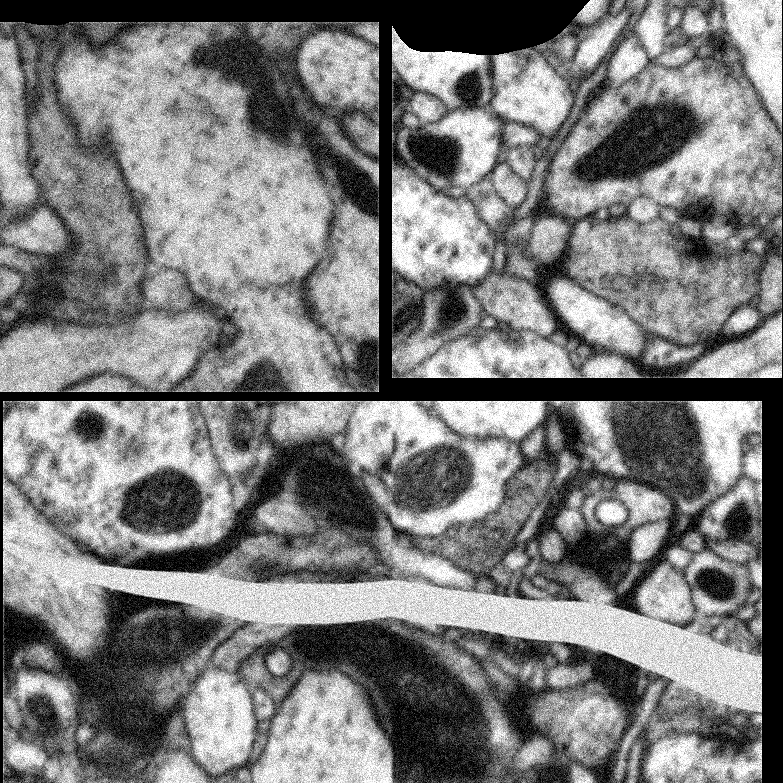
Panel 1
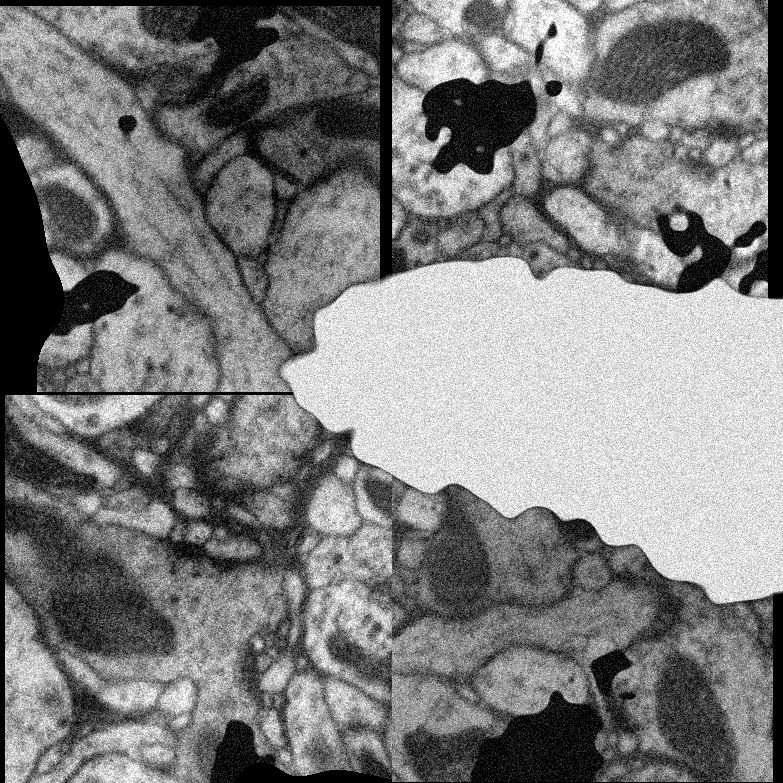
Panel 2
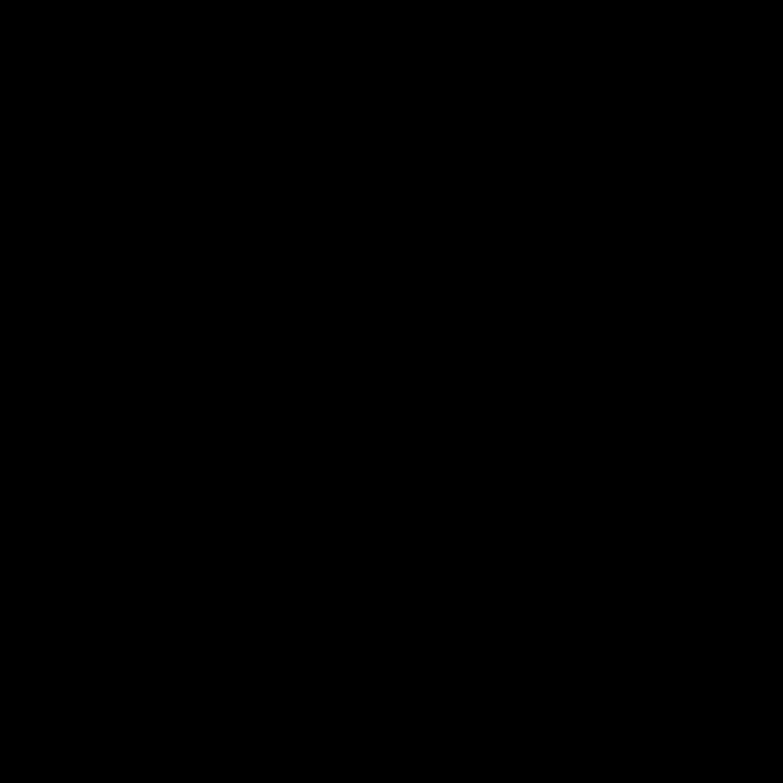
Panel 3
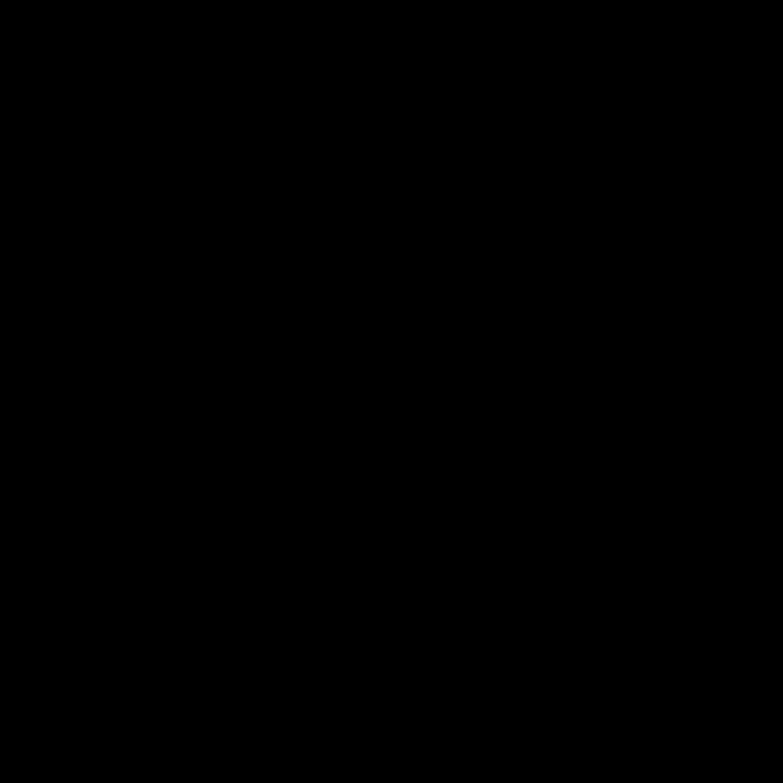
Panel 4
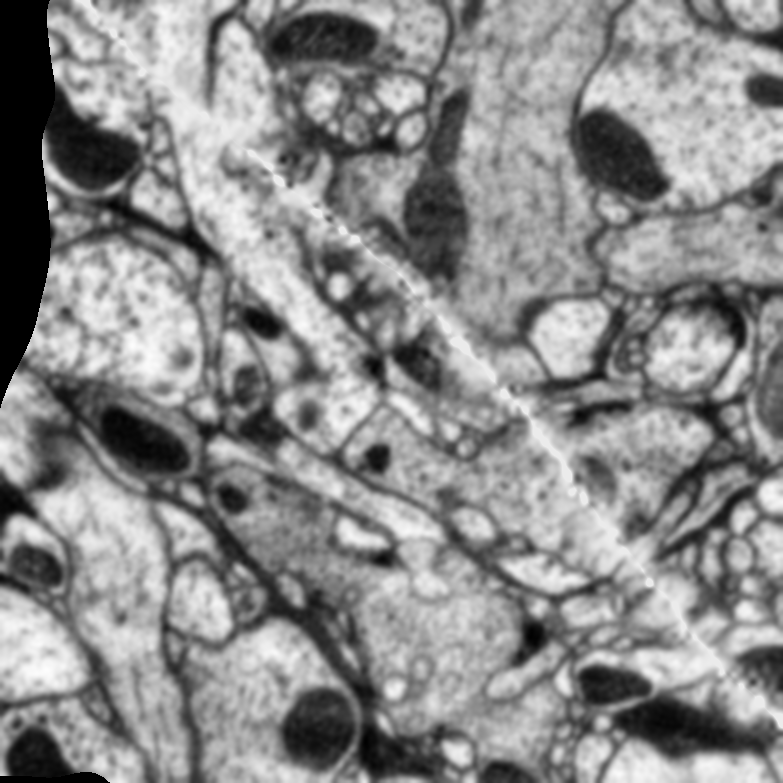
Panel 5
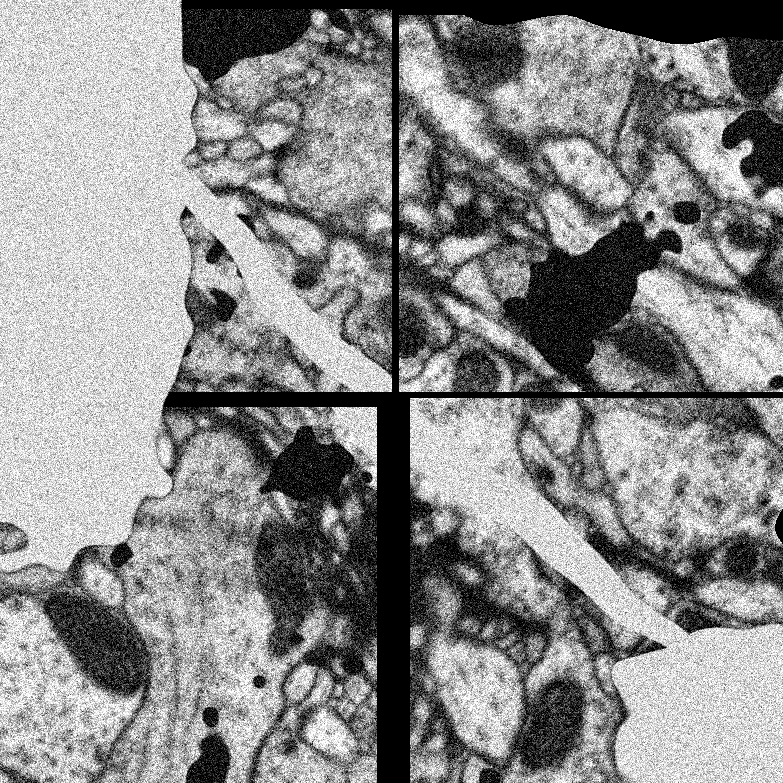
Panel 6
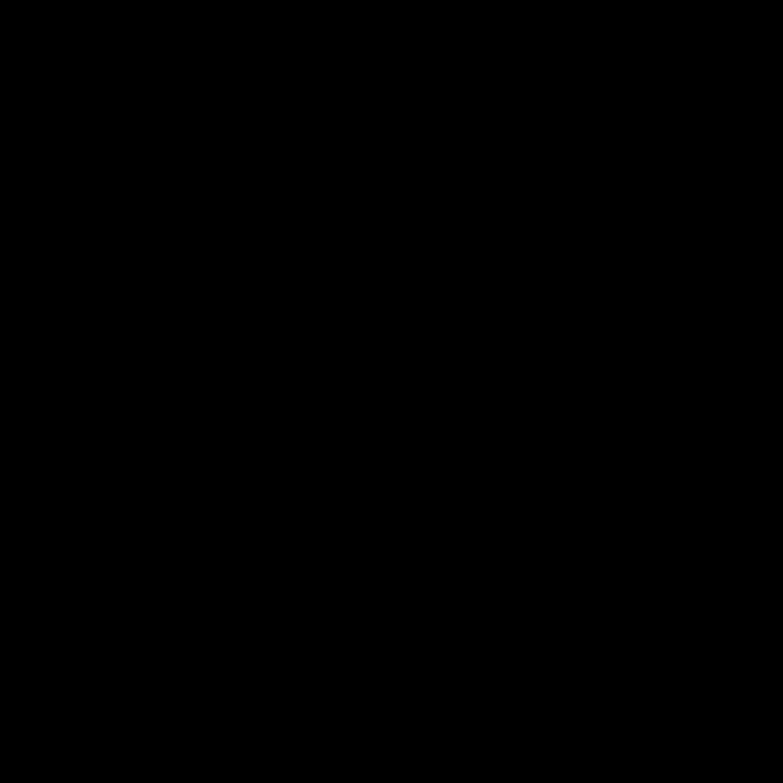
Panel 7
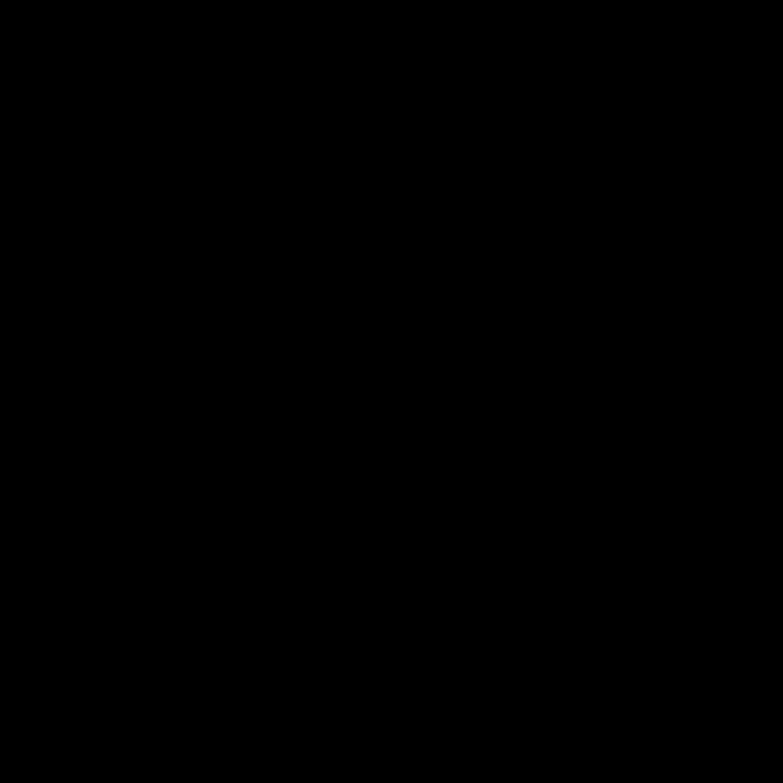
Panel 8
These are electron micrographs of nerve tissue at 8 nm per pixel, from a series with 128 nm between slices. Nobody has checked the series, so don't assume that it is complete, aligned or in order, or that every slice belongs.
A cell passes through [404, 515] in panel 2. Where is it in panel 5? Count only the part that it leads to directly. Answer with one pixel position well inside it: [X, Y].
[398, 93]

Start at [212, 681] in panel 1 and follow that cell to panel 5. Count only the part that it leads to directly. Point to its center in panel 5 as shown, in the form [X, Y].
[200, 607]

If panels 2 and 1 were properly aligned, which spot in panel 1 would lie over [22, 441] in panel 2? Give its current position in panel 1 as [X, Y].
[385, 542]

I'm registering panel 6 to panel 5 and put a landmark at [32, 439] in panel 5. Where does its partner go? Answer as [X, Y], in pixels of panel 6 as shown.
[754, 365]

